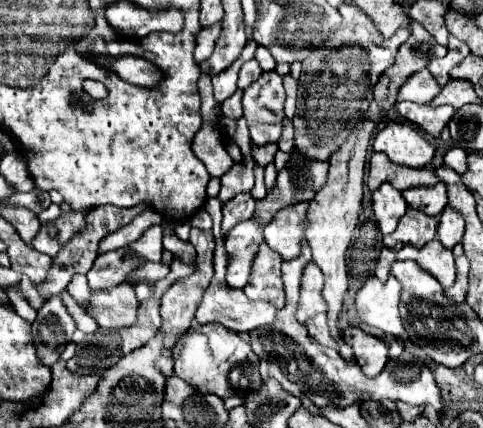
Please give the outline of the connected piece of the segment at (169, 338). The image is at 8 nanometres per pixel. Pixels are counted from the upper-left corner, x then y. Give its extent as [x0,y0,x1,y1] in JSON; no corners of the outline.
[158,227,214,377]

